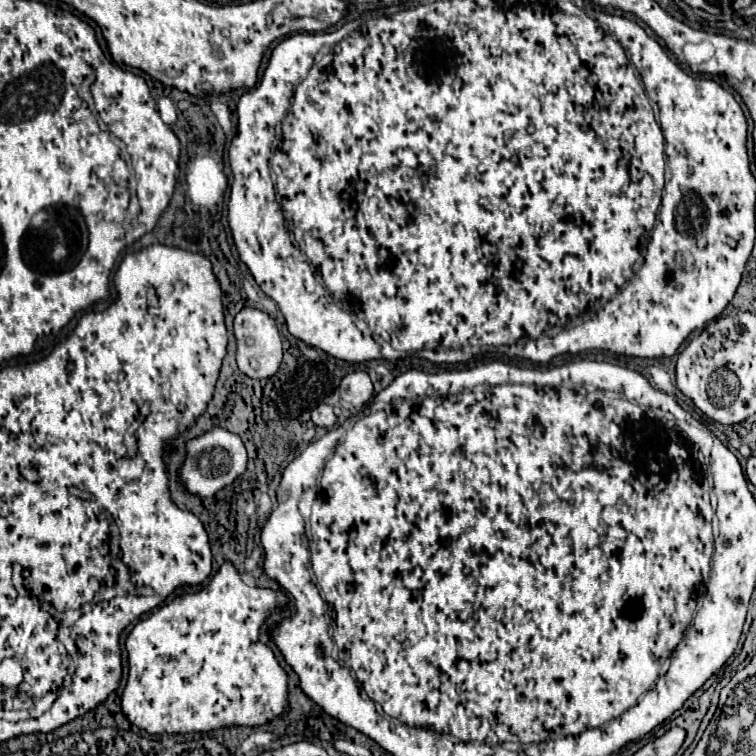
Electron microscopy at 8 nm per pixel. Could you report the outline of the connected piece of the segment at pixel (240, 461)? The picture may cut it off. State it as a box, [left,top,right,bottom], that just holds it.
[178,428,246,496]

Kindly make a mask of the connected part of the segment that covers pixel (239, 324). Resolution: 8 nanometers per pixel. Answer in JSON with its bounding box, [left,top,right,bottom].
[234,308,282,378]

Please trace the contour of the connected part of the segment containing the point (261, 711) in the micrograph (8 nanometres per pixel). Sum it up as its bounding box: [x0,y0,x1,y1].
[122,564,288,734]

